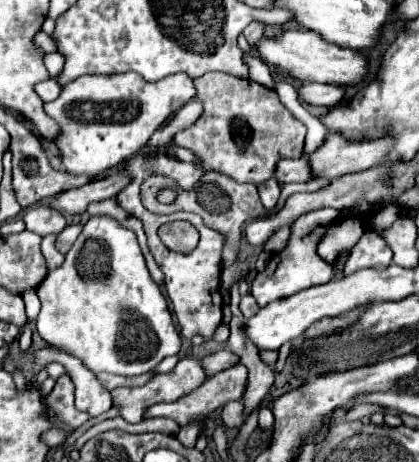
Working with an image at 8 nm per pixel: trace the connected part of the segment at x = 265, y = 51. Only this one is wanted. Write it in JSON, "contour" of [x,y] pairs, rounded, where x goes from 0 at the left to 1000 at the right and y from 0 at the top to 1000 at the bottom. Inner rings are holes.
{"contour":[[[683,65],[663,82],[625,82],[611,91],[616,121],[663,152],[692,160],[716,177],[783,177],[811,186],[845,186],[864,177],[878,160],[874,126],[835,104],[811,104],[773,91],[754,69],[740,65]]]}

